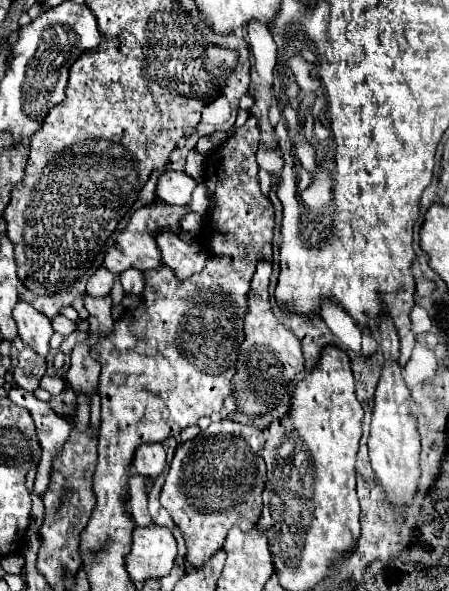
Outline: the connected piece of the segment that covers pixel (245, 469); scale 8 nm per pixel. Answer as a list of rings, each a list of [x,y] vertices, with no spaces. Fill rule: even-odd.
[[[223,419],[219,423],[211,423],[205,431],[201,431],[195,439],[185,441],[177,447],[173,461],[169,465],[169,473],[161,491],[161,505],[169,511],[175,525],[179,527],[185,545],[187,545],[187,563],[199,569],[209,557],[223,549],[227,531],[231,527],[239,527],[243,533],[251,531],[263,511],[261,493],[265,489],[265,461],[261,451],[265,447],[265,435],[259,429]]]

